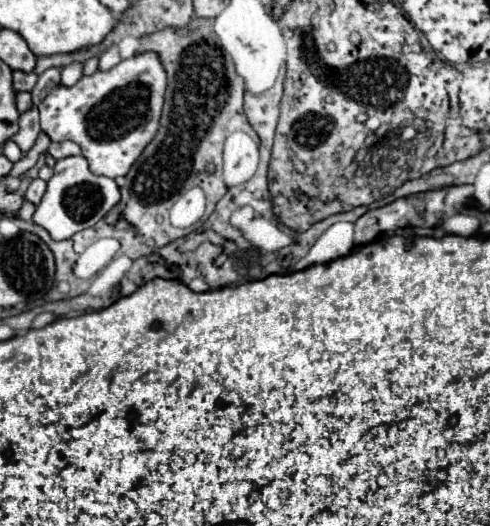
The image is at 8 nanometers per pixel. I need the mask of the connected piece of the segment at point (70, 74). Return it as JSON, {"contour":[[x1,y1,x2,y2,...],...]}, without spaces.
{"contour":[[72,63,62,69,62,83,66,83,66,87,72,87,80,77,82,77,82,63]]}

